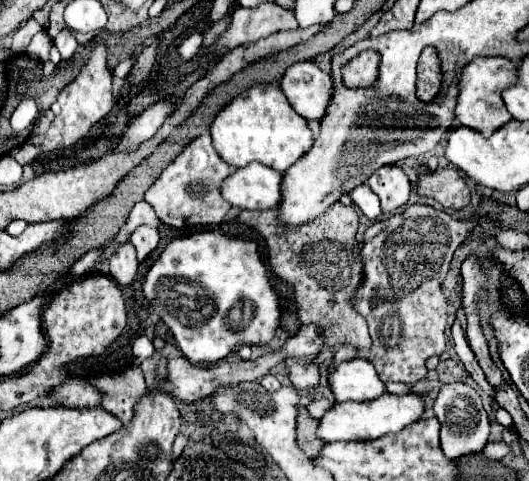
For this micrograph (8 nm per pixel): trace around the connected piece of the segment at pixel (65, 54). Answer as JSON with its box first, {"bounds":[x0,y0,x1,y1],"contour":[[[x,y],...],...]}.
{"bounds":[54,30,78,60],"contour":[[[62,30],[62,32],[56,36],[54,46],[58,48],[58,52],[60,52],[62,60],[70,60],[70,58],[76,54],[78,42],[76,42],[76,38],[72,36],[72,32],[70,32],[70,30]]]}

